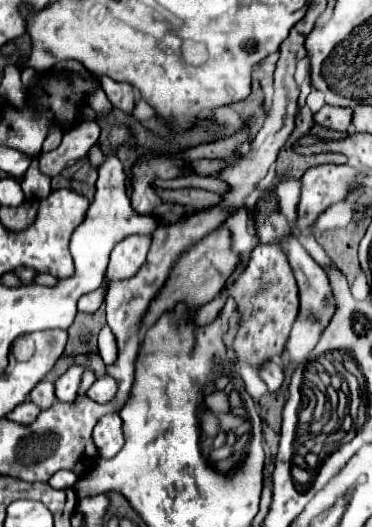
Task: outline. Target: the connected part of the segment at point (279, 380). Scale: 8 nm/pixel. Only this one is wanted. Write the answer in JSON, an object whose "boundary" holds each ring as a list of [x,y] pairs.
{"boundary":[[[276,361],[266,363],[266,367],[262,367],[262,371],[260,371],[260,377],[268,385],[268,391],[278,391],[284,383],[284,371]]]}

